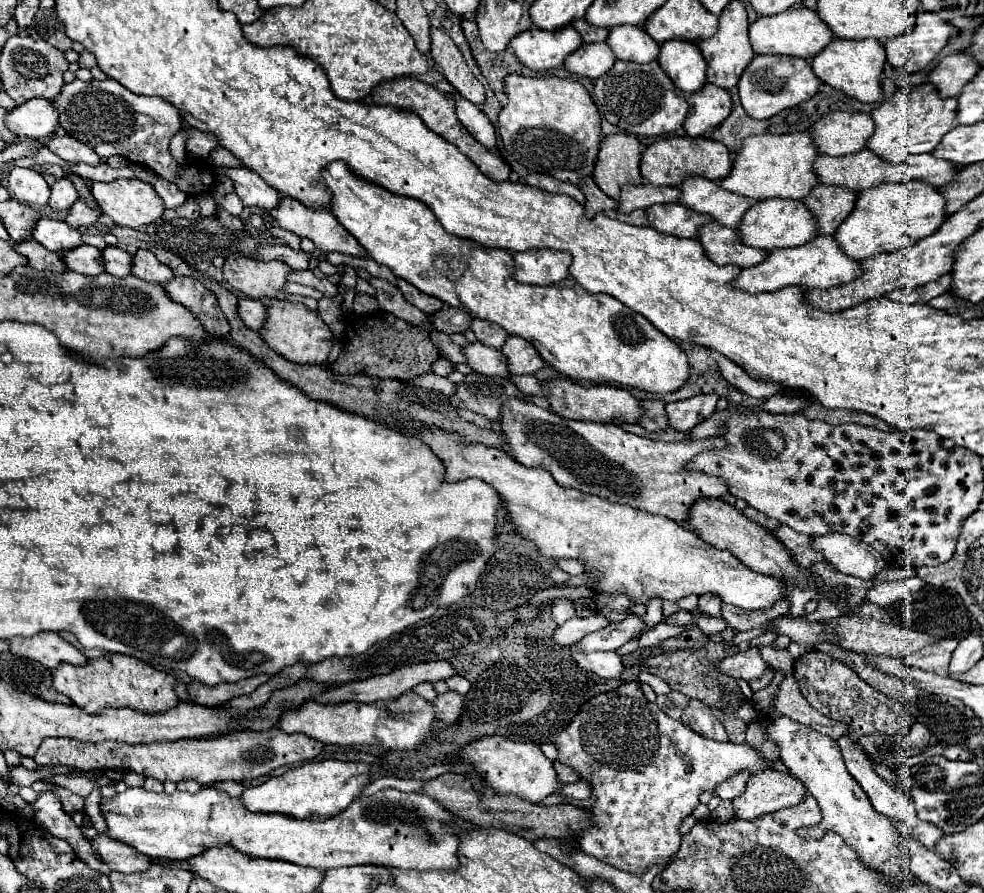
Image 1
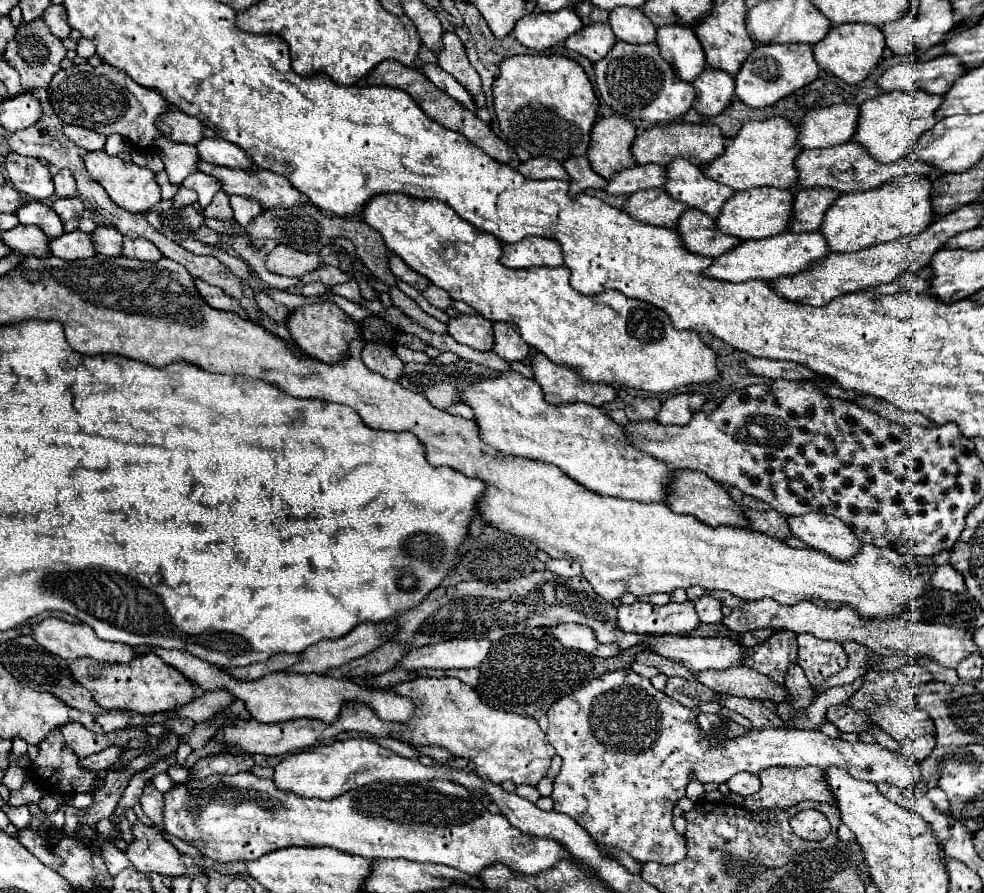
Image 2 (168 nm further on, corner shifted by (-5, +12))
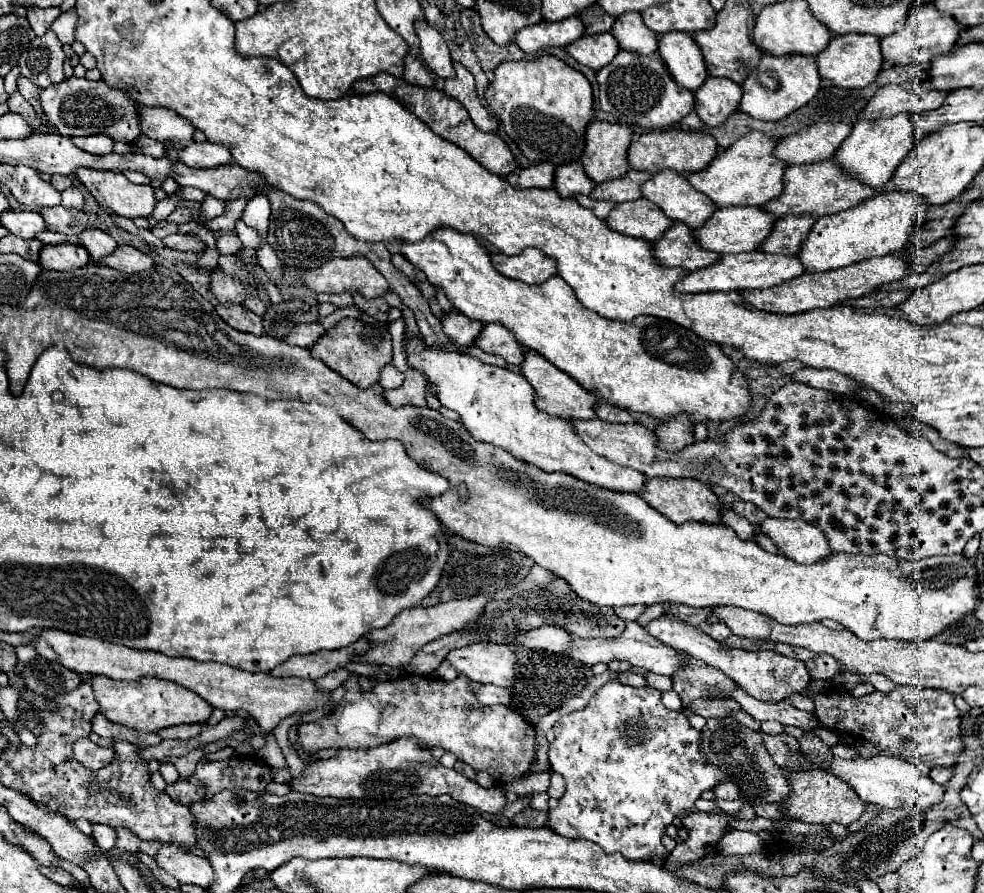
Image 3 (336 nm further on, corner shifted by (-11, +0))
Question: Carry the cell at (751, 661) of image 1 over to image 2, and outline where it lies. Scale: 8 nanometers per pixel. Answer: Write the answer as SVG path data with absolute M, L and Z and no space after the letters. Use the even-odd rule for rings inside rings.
M647 634L641 644L645 644L653 654L675 660L693 672L703 672L707 668L725 670L731 666L739 666L743 660L743 646L731 638L697 638L697 636L673 636L673 634L653 636L653 634Z

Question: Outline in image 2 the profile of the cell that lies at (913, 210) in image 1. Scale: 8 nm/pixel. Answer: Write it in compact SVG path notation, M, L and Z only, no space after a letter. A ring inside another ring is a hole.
M899 176L873 190L841 194L825 212L819 232L827 240L831 252L857 252L901 236L917 236L933 222L933 218L929 178Z

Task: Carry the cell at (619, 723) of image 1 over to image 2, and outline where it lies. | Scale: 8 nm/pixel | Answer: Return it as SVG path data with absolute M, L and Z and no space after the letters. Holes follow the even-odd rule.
M609 670L599 678L591 680L583 688L563 696L555 702L549 712L549 728L547 740L555 748L555 754L561 756L563 766L553 784L553 810L571 816L587 834L605 846L617 846L631 854L637 862L659 862L659 864L675 864L685 858L687 846L685 838L675 832L671 818L673 808L679 798L685 796L685 788L691 780L707 782L727 782L737 772L759 774L771 766L817 766L817 768L843 768L857 780L873 782L873 784L891 784L897 788L915 786L921 780L919 762L907 760L897 752L889 752L879 744L863 744L863 742L843 742L837 738L829 738L819 730L797 730L797 728L765 728L751 730L743 738L727 740L723 744L711 742L697 724L697 712L685 708L683 704L669 698L665 692L653 688L653 684L635 674L633 670Z

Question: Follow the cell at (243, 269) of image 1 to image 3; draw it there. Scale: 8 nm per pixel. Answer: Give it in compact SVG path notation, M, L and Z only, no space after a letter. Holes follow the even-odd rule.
M333 258L315 270L301 274L303 284L313 292L361 292L377 298L389 290L387 280L365 258Z

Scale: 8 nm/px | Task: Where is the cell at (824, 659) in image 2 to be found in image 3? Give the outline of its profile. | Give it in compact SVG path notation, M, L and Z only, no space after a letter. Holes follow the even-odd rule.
M817 654L815 658L807 660L805 666L813 680L831 680L835 674L841 674L841 662L837 662L837 658L829 658L827 654Z

